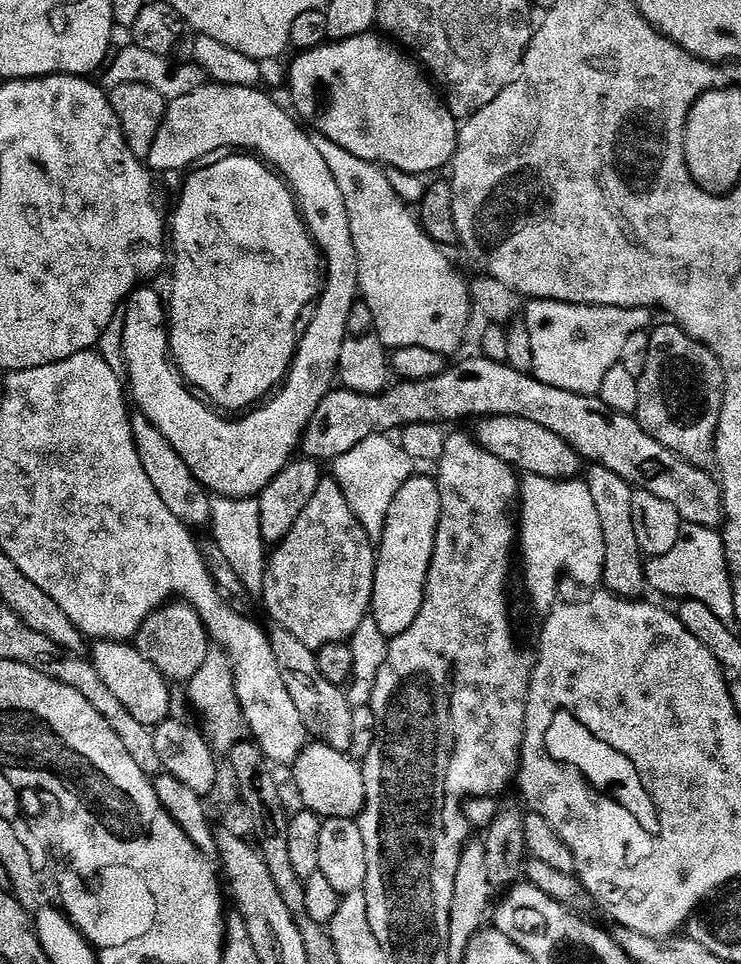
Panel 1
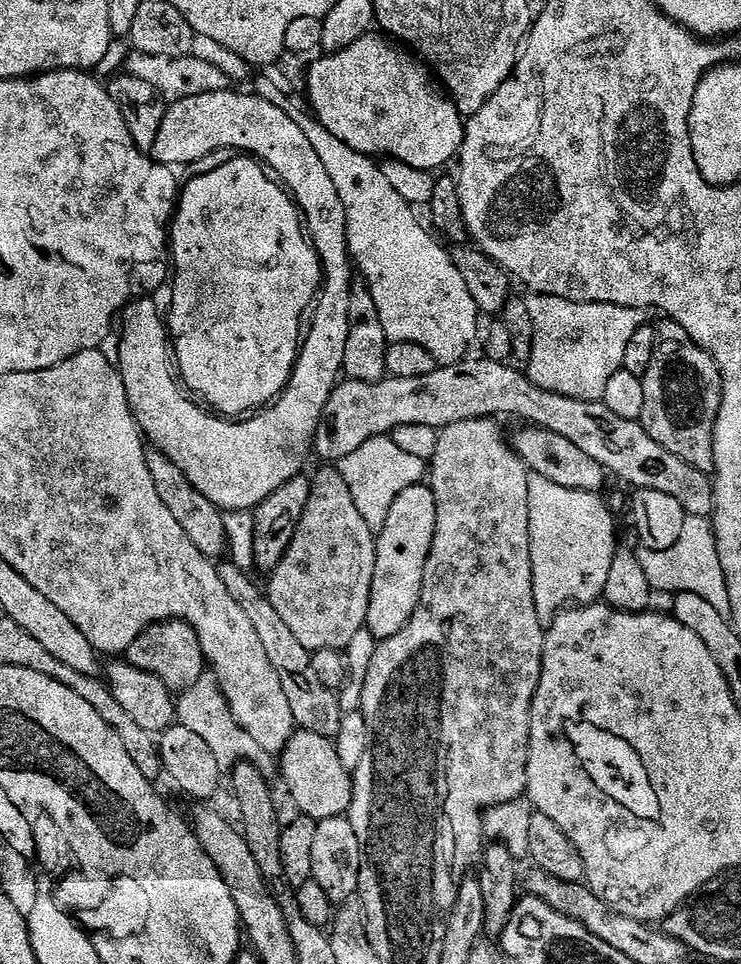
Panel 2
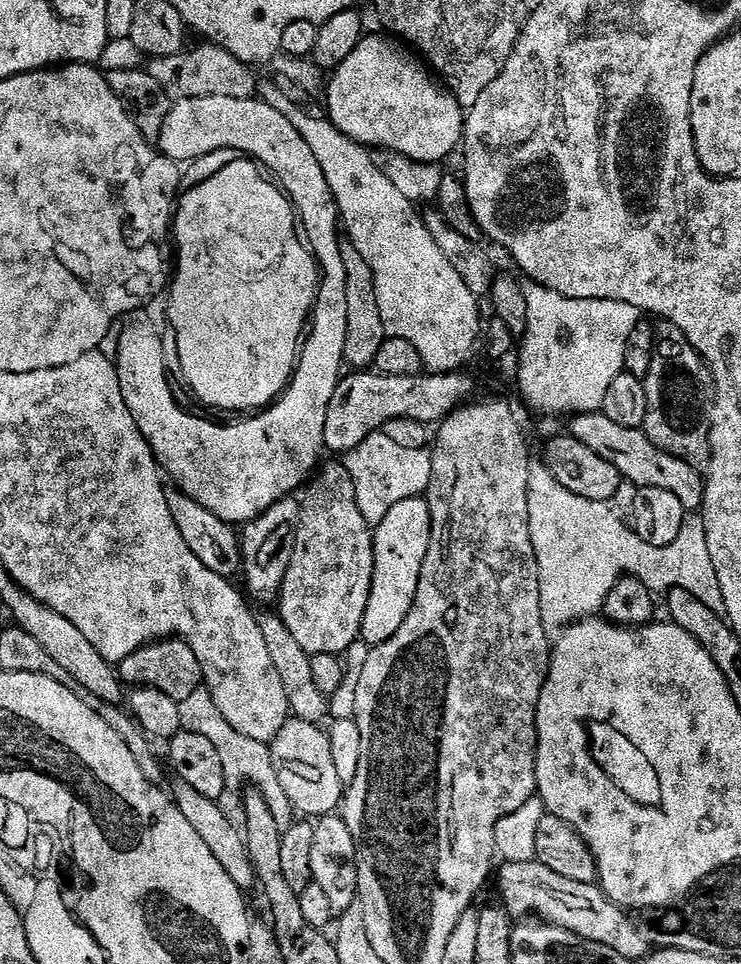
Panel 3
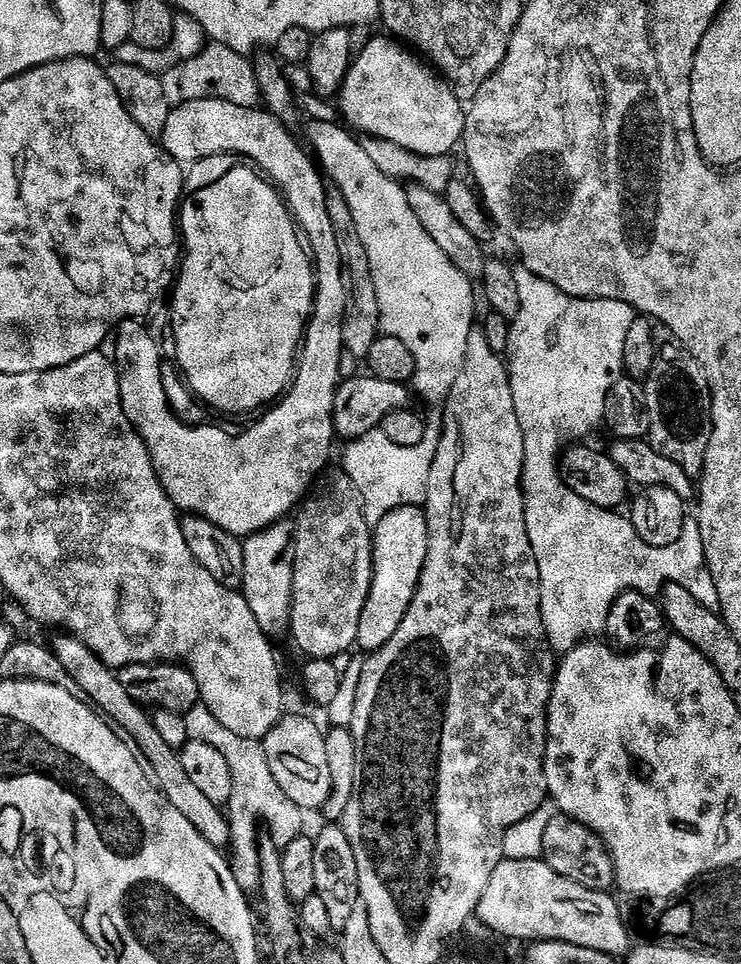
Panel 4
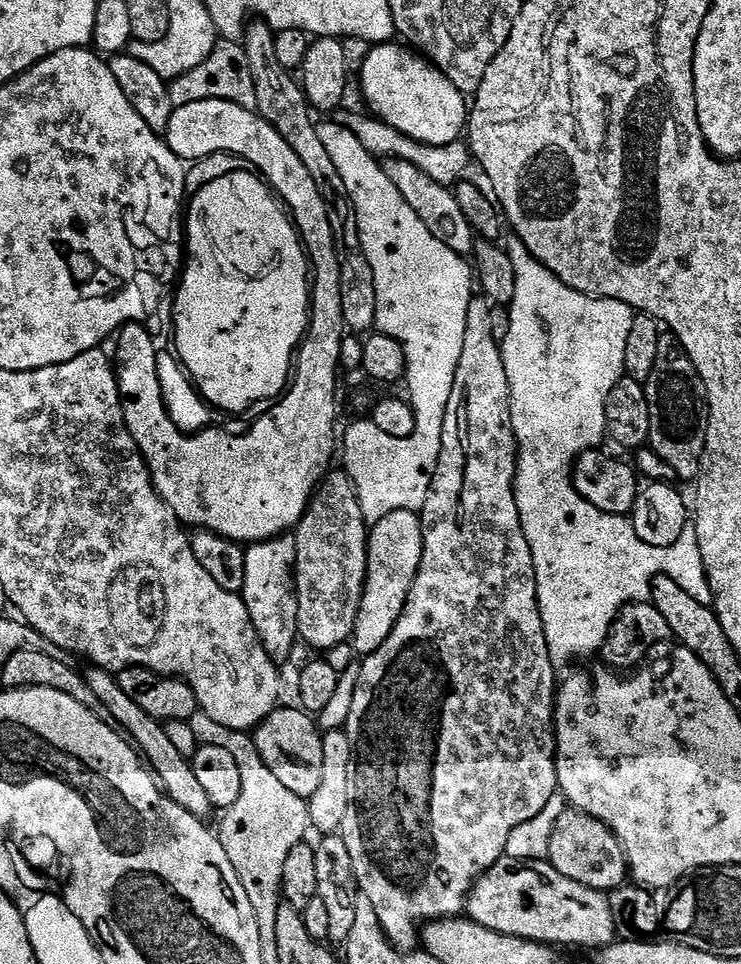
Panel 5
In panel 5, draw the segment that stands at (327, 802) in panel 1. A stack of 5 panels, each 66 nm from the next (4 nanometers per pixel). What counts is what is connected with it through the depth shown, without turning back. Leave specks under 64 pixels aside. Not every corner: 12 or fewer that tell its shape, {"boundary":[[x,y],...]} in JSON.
{"boundary":[[277,707],[254,739],[294,794],[322,786],[321,729],[299,707]]}

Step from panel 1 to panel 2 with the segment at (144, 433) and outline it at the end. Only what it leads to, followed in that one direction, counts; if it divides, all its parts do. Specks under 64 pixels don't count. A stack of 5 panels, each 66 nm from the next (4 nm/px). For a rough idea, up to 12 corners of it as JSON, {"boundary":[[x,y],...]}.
{"boundary":[[157,450],[154,486],[206,559],[228,556],[224,512]]}

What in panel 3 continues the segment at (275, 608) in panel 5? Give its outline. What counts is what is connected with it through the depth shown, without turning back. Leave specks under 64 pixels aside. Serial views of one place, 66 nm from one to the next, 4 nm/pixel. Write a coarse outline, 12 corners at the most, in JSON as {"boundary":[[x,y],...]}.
{"boundary":[[301,501],[274,502],[243,525],[242,580],[272,606],[294,554]]}

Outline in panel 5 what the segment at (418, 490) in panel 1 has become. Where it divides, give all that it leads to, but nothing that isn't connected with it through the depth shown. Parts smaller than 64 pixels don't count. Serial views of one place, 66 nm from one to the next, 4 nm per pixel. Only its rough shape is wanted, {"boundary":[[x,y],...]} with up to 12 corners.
{"boundary":[[394,510],[371,525],[354,645],[377,652],[404,613],[424,524]]}

